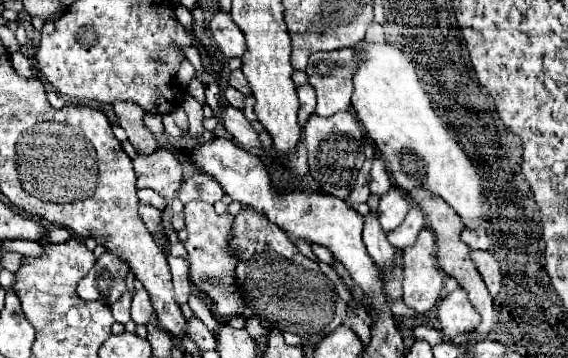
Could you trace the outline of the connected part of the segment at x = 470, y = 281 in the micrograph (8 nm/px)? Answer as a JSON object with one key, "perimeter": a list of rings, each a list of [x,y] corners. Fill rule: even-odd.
{"perimeter":[[[410,191],[410,197],[414,199],[414,203],[424,211],[428,223],[430,223],[430,229],[436,233],[436,245],[438,245],[438,261],[440,261],[440,267],[446,275],[454,277],[458,281],[458,285],[462,289],[468,291],[470,295],[470,303],[478,309],[478,313],[482,315],[482,323],[480,327],[470,335],[472,339],[484,339],[488,335],[488,331],[492,331],[496,325],[500,325],[498,321],[498,311],[494,309],[494,301],[474,265],[474,261],[470,259],[470,247],[466,247],[462,241],[460,241],[460,233],[464,229],[464,223],[458,219],[458,215],[454,215],[454,209],[448,207],[448,203],[444,199],[438,199],[438,195],[432,195],[428,191]]]}

